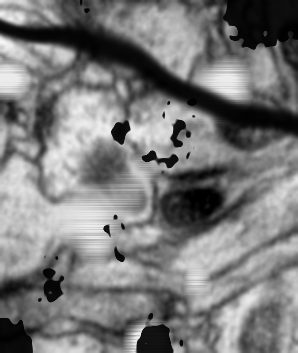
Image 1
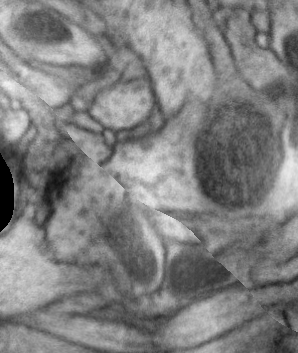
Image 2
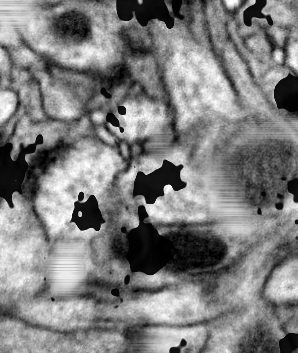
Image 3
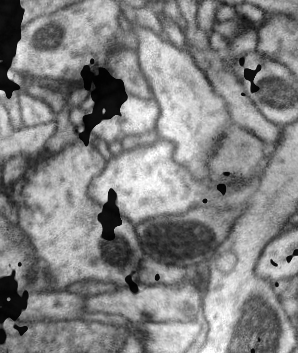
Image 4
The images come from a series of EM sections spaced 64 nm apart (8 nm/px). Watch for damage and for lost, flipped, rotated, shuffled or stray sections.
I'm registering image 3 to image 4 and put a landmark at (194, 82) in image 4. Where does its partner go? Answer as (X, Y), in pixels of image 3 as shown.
(219, 89)

